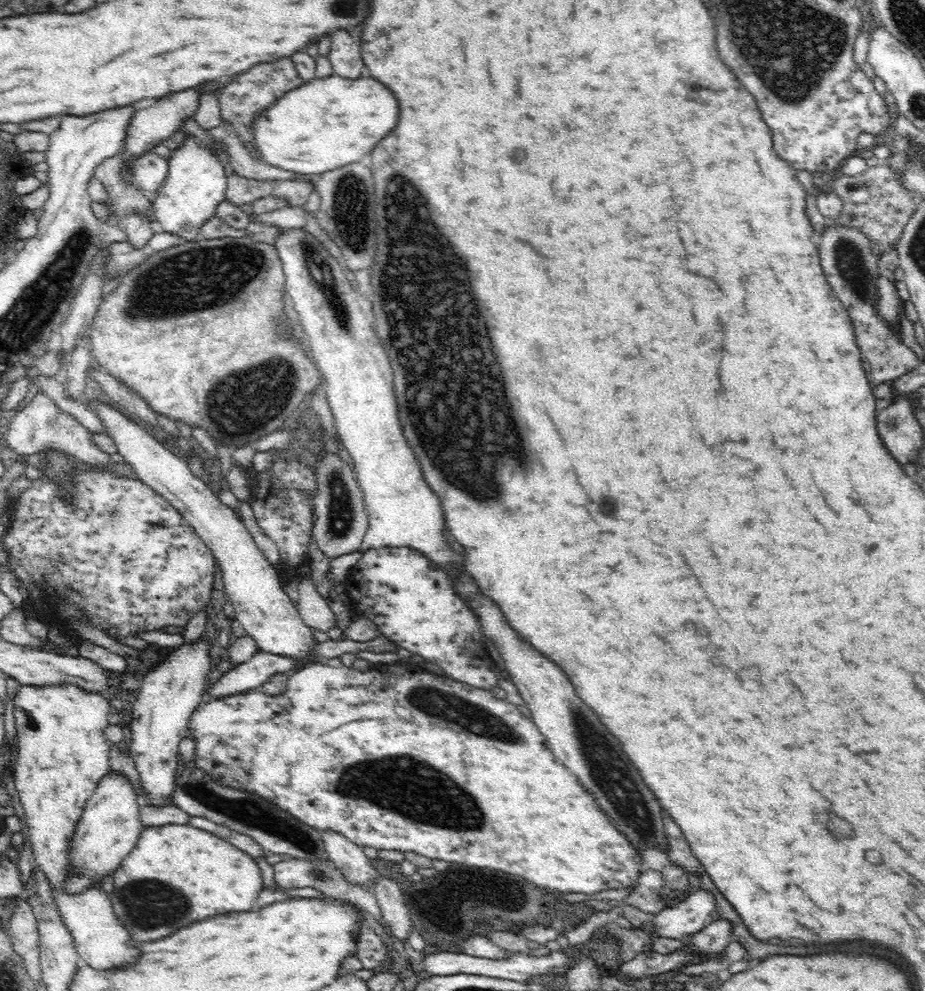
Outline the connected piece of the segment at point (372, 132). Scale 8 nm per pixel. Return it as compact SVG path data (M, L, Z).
M335 73L324 80L307 81L306 85L288 92L271 105L266 114L262 114L254 124L256 134L256 152L272 166L292 170L302 175L316 175L328 170L342 168L346 164L358 162L372 150L389 131L392 132L398 124L398 100L390 88L382 88L378 80L370 77L360 77L359 80L349 80Z

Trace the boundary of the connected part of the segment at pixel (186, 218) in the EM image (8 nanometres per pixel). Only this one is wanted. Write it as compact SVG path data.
M186 138L167 160L166 180L156 191L152 207L161 230L188 240L200 237L200 227L215 216L218 204L224 200L228 181L220 159L209 148Z

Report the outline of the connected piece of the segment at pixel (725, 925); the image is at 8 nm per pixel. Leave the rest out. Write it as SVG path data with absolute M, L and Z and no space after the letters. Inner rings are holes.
M718 919L704 926L700 932L692 932L688 935L691 939L684 942L683 947L678 950L688 951L688 953L720 953L733 941L732 923L726 919Z

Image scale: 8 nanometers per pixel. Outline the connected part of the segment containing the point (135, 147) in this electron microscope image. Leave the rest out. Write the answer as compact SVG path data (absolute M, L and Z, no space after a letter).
M224 80L207 82L202 87L178 93L174 92L166 96L166 98L140 100L138 103L130 105L132 108L135 108L135 116L130 120L128 130L126 130L125 150L118 156L122 159L122 166L120 166L122 178L126 177L126 180L131 179L129 174L130 162L136 156L151 152L158 144L170 139L176 131L181 129L186 119L194 116L197 110L198 99L204 92L218 91L225 83L226 81Z

